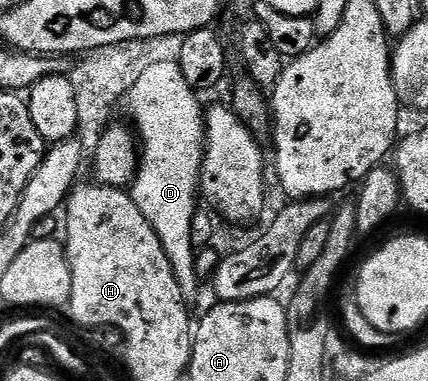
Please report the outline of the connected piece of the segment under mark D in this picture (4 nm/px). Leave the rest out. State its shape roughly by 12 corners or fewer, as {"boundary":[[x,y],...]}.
{"boundary":[[179,63],[122,97],[140,147],[132,200],[185,294],[206,112]]}

